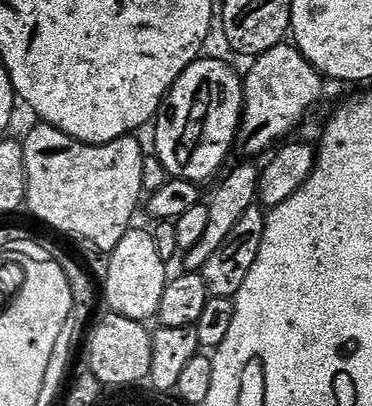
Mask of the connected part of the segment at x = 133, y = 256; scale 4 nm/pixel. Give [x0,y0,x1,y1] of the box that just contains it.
[101,229,169,321]

